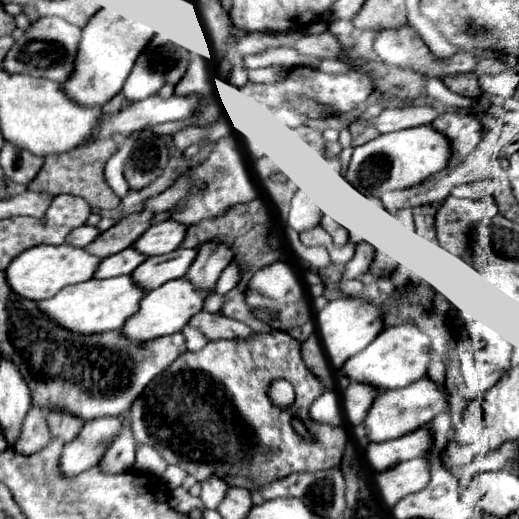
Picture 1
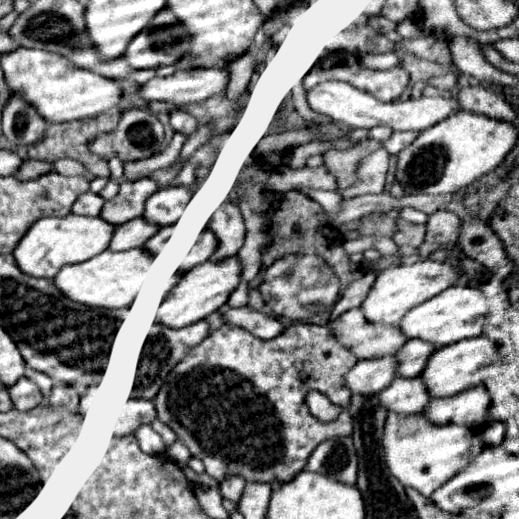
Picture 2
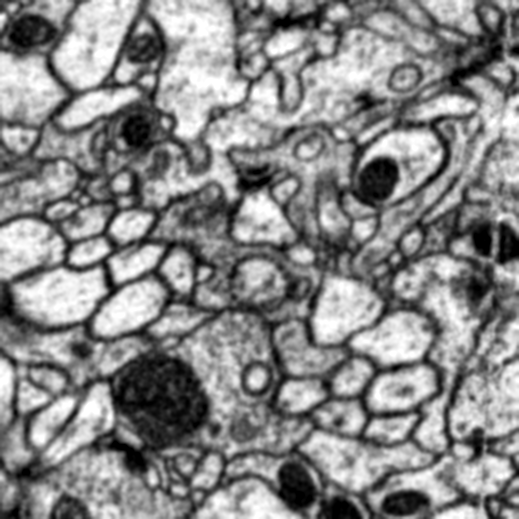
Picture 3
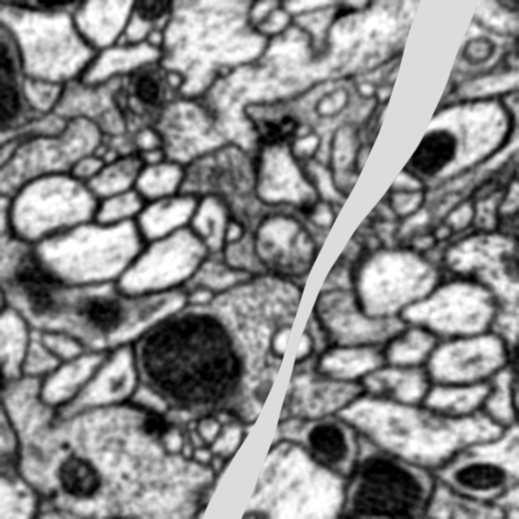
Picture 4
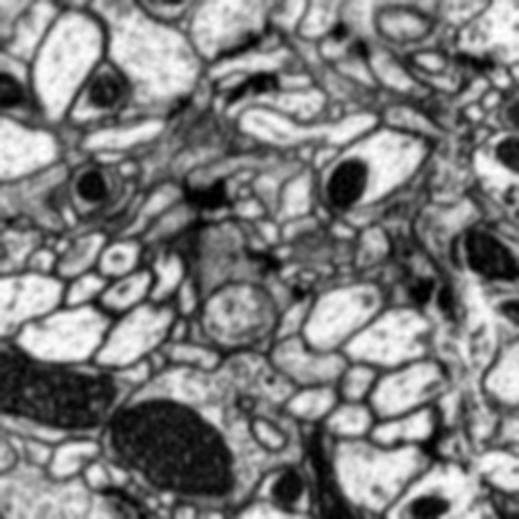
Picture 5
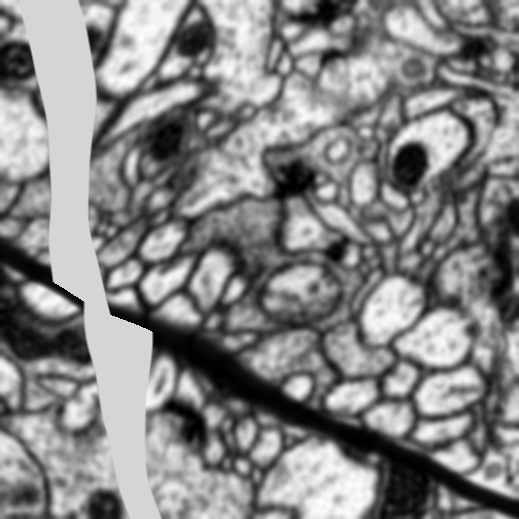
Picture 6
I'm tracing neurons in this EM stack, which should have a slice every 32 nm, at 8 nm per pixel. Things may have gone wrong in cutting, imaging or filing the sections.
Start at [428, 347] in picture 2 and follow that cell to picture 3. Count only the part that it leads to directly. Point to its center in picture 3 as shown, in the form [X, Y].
[350, 381]

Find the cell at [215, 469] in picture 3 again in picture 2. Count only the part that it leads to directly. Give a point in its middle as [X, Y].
[255, 505]

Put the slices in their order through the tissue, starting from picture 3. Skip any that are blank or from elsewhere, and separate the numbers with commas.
3, 4, 6, 1, 5, 2

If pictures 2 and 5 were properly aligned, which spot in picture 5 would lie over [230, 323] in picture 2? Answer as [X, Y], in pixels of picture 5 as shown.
[175, 358]

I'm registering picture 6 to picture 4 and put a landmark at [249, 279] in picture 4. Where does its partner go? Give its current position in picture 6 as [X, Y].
[249, 340]

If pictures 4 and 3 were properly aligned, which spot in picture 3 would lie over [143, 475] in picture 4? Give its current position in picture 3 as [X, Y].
[126, 513]

